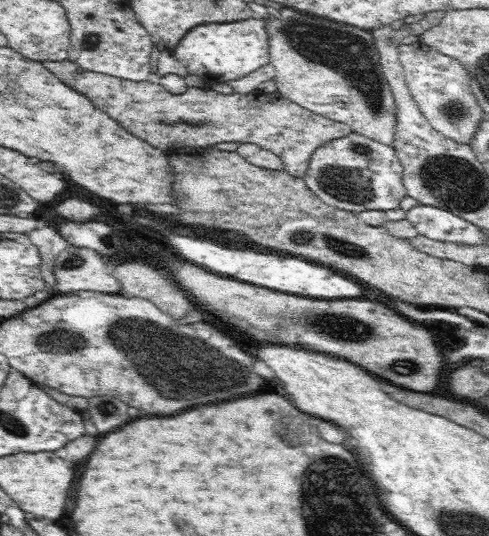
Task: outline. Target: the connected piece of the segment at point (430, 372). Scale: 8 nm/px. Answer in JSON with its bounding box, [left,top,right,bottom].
[163,261,443,393]

